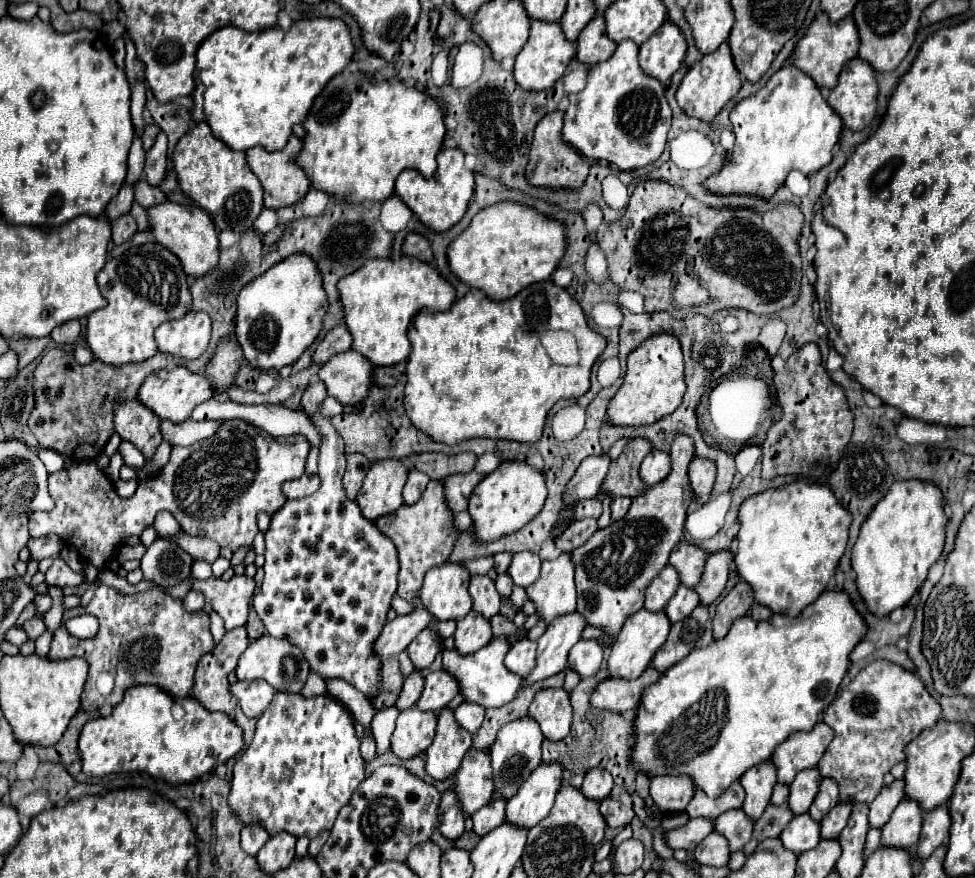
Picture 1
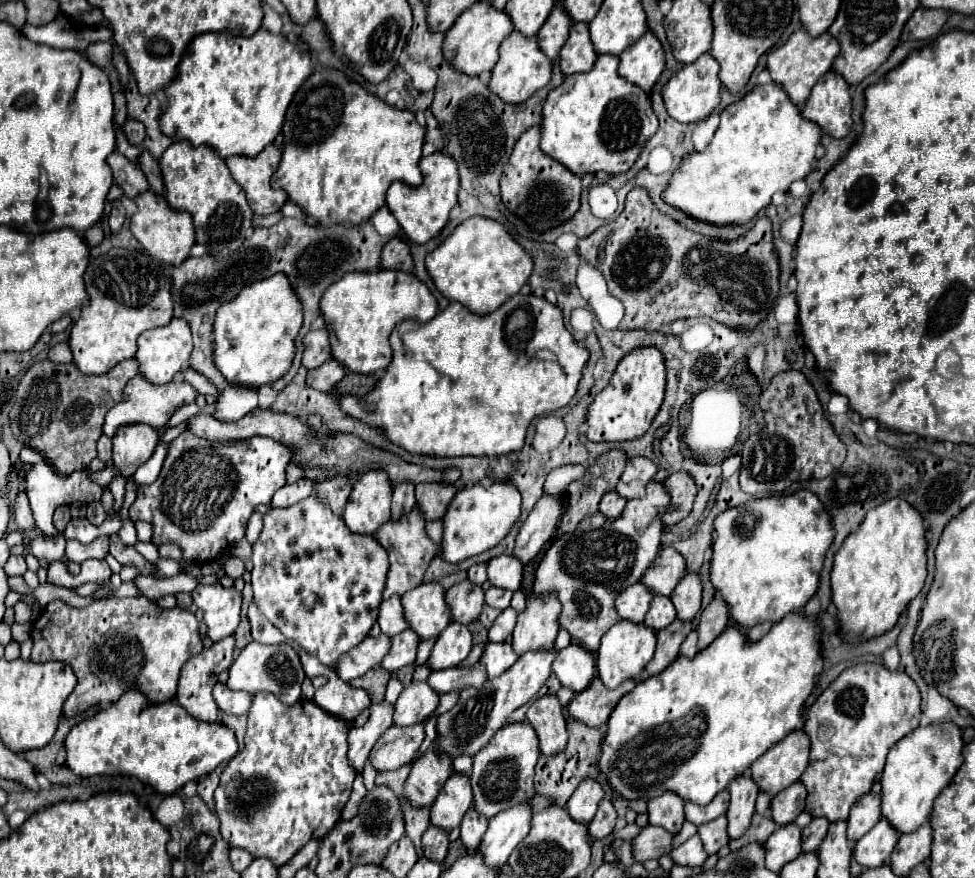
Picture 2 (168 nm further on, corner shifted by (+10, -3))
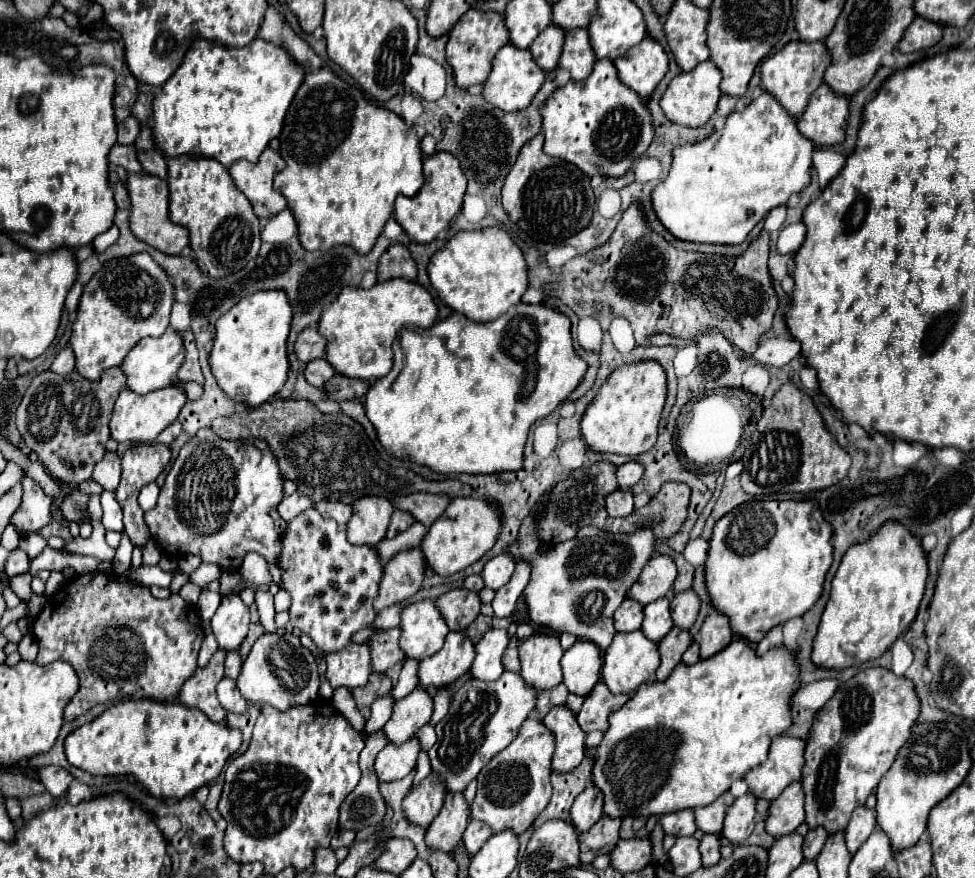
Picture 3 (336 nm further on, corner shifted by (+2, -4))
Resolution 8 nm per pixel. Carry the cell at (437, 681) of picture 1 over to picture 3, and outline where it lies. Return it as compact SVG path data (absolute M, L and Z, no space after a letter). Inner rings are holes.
M416 688L402 700L396 700L390 720L384 724L384 732L390 742L402 744L412 738L432 716L432 698L424 688Z

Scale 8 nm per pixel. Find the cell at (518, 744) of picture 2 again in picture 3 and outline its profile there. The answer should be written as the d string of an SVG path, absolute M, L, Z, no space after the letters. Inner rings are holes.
M536 718L524 720L518 736L480 770L476 778L478 794L470 806L472 818L486 822L494 832L512 828L516 834L522 834L528 826L532 826L552 796L552 752L554 734Z

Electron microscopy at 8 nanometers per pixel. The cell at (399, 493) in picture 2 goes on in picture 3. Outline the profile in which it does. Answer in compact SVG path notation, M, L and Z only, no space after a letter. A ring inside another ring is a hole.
M396 508L390 520L390 528L388 528L388 538L394 538L396 534L408 530L414 524L414 516L410 516L410 512Z

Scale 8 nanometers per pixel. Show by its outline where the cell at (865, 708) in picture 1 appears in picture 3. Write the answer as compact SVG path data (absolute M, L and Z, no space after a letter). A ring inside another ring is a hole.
M866 668L840 684L836 694L818 710L812 734L806 744L806 768L802 770L802 788L806 794L806 824L810 828L824 826L830 834L844 830L850 822L852 810L862 806L876 790L880 778L894 764L898 750L908 742L912 724L920 716L920 698L914 684L904 676L894 676L888 668Z

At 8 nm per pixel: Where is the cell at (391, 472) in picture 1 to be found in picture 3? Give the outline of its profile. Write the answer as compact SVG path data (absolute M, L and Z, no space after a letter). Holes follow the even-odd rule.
M364 496L352 504L352 518L348 522L348 540L352 544L376 546L386 538L394 506L382 496Z

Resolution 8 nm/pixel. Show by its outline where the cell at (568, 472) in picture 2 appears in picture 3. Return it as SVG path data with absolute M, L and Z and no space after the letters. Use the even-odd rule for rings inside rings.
M538 512L526 517L517 536L518 550L523 558L532 562L532 576L524 590L530 620L558 634L574 634L606 650L616 634L612 624L614 610L622 604L642 568L654 556L654 530L640 528L632 534L612 534L586 526L578 530L574 538L558 542L546 554L540 554L537 551L541 543L537 536L537 518Z

